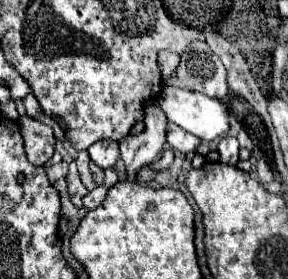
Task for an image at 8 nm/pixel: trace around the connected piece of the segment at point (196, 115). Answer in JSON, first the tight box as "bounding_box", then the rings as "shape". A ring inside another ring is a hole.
{"bounding_box":[159,87,229,141],"shape":[[[165,87],[159,95],[159,105],[169,121],[199,137],[201,141],[223,137],[229,129],[227,109],[217,99],[205,97],[201,93]]]}

